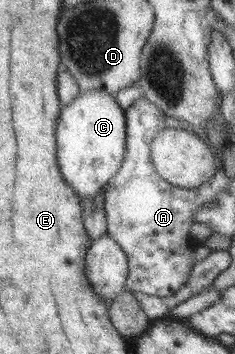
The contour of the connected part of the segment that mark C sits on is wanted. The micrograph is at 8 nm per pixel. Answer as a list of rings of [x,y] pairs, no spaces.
[[[96,89],[87,93],[79,92],[70,104],[63,105],[60,110],[56,143],[58,166],[63,179],[76,191],[82,205],[82,199],[85,197],[94,199],[101,189],[106,188],[111,178],[117,175],[126,153],[126,117],[124,109],[117,103],[116,96]]]

